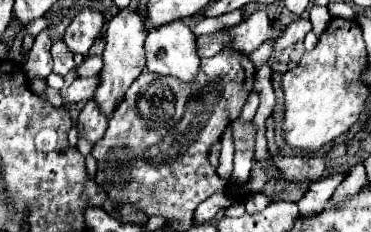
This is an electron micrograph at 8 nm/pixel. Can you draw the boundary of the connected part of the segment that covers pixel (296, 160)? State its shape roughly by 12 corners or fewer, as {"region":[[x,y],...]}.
{"region":[[274,118],[266,120],[268,156],[288,182],[314,182],[326,162],[346,153],[336,144],[322,158],[284,156],[274,146]]}

